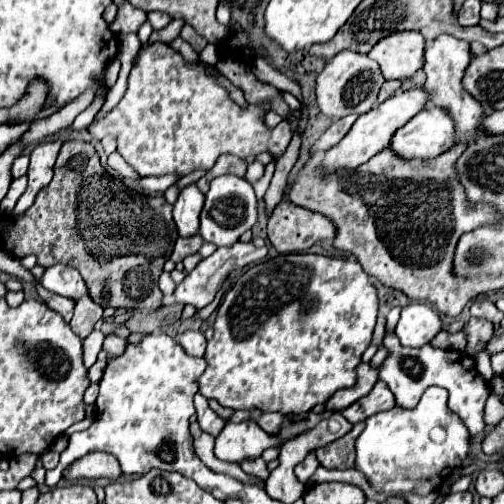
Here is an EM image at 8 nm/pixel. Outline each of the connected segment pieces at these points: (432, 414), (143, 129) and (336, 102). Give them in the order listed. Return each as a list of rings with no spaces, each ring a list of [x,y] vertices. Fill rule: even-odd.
[[[428,387],[414,409],[392,407],[366,421],[366,429],[356,439],[354,469],[362,471],[368,483],[388,497],[404,497],[408,493],[428,495],[462,465],[470,449],[472,435],[468,435],[468,427],[448,407],[448,391]]]
[[[156,41],[150,45],[142,45],[136,57],[136,63],[130,71],[128,89],[122,101],[104,119],[96,121],[88,131],[94,139],[112,135],[118,143],[118,153],[126,159],[126,163],[130,163],[138,175],[152,175],[152,177],[162,177],[162,175],[184,177],[196,169],[210,169],[222,153],[232,153],[240,159],[254,157],[258,153],[270,153],[274,159],[266,165],[266,173],[252,184],[256,197],[262,199],[274,175],[276,161],[284,155],[292,139],[288,121],[280,121],[280,125],[276,125],[274,129],[268,129],[262,121],[262,113],[264,113],[264,107],[250,105],[248,109],[242,109],[240,105],[230,101],[228,93],[214,81],[214,77],[210,77],[204,71],[202,63],[190,65],[170,45]]]
[[[340,51],[330,61],[326,61],[324,69],[316,77],[316,103],[326,117],[340,119],[350,113],[366,113],[372,109],[376,95],[384,83],[380,67],[368,55],[360,55],[354,51]]]

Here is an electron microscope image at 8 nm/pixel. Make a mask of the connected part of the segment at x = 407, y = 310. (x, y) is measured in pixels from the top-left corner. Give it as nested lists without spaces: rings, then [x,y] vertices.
[[[412,303],[402,307],[396,335],[404,347],[422,347],[442,331],[440,315],[426,303]]]

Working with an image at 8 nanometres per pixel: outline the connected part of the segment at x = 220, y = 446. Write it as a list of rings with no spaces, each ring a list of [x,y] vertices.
[[[256,421],[226,423],[224,431],[216,437],[216,457],[222,461],[242,463],[244,459],[260,457],[264,449],[276,447],[280,439],[268,435]]]

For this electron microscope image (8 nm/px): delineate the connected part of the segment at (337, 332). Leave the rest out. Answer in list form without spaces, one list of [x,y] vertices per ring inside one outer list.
[[[288,253],[258,263],[234,283],[216,309],[214,337],[208,341],[204,355],[208,369],[198,379],[200,393],[232,409],[258,407],[284,415],[310,411],[314,405],[326,403],[338,389],[356,383],[354,369],[372,341],[376,313],[376,287],[354,261],[314,253]]]

